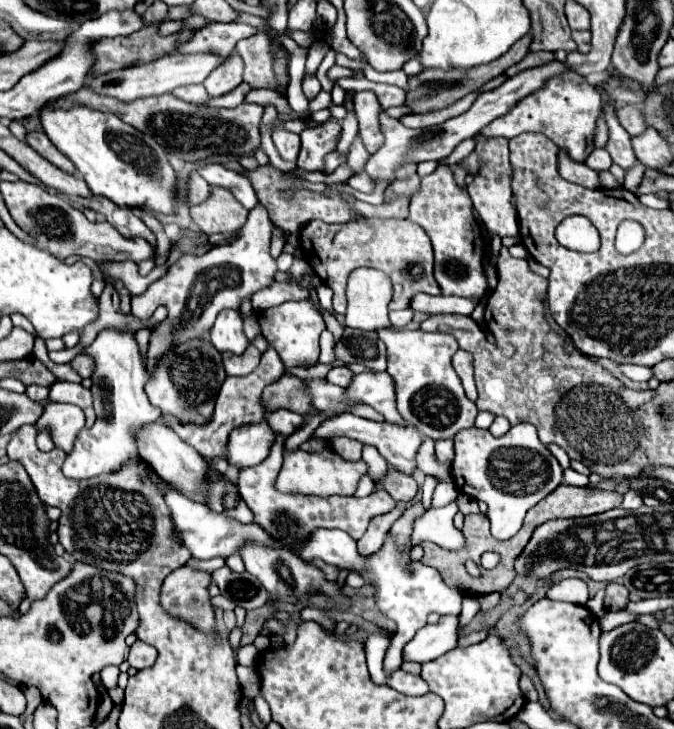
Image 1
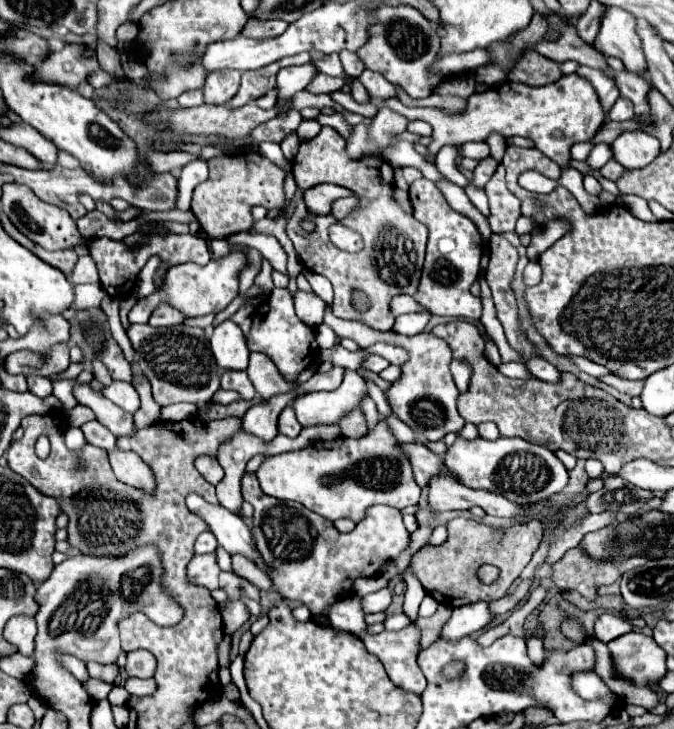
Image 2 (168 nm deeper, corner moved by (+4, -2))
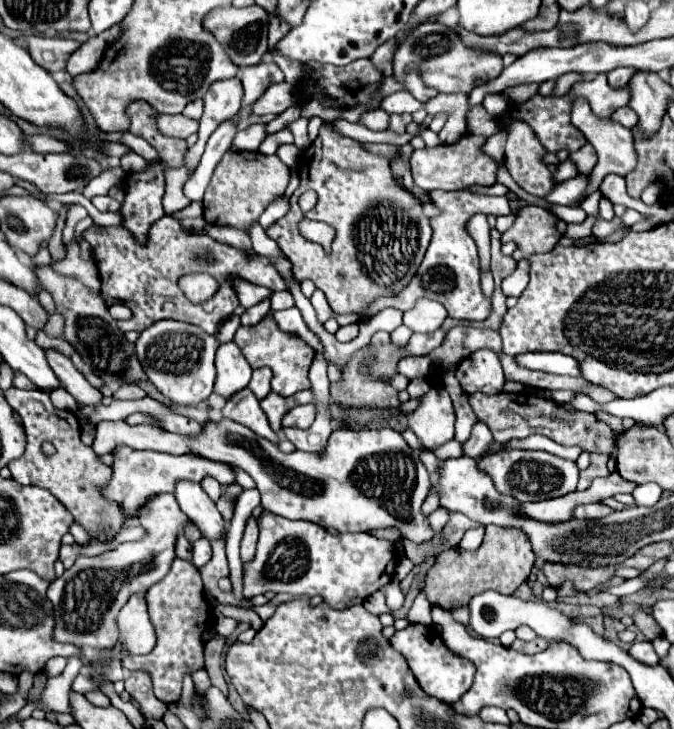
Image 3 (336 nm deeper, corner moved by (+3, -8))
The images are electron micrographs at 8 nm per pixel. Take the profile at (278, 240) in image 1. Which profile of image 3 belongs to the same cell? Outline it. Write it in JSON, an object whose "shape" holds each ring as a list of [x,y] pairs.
{"shape":[[[267,297],[267,299],[259,301],[257,305],[245,309],[245,313],[241,315],[241,325],[255,325],[255,323],[259,323],[269,313],[269,309],[271,309],[271,297]]]}

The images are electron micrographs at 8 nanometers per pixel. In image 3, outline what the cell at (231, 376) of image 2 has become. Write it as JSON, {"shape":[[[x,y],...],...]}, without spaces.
{"shape":[[[251,389],[237,391],[231,399],[227,399],[221,413],[223,413],[223,417],[249,427],[257,435],[261,435],[273,443],[279,443],[279,435],[273,433],[273,429],[269,427],[269,421],[265,417],[263,409],[259,407],[257,397],[251,393]]]}

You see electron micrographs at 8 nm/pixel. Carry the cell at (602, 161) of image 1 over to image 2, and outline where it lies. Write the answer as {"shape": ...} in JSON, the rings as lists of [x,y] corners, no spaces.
{"shape":[[[612,159],[612,161],[608,161],[608,163],[600,169],[600,175],[602,175],[604,179],[610,179],[610,181],[616,181],[622,173],[624,173],[624,169],[622,169],[622,167],[620,167],[620,163],[616,163],[614,159]]]}

